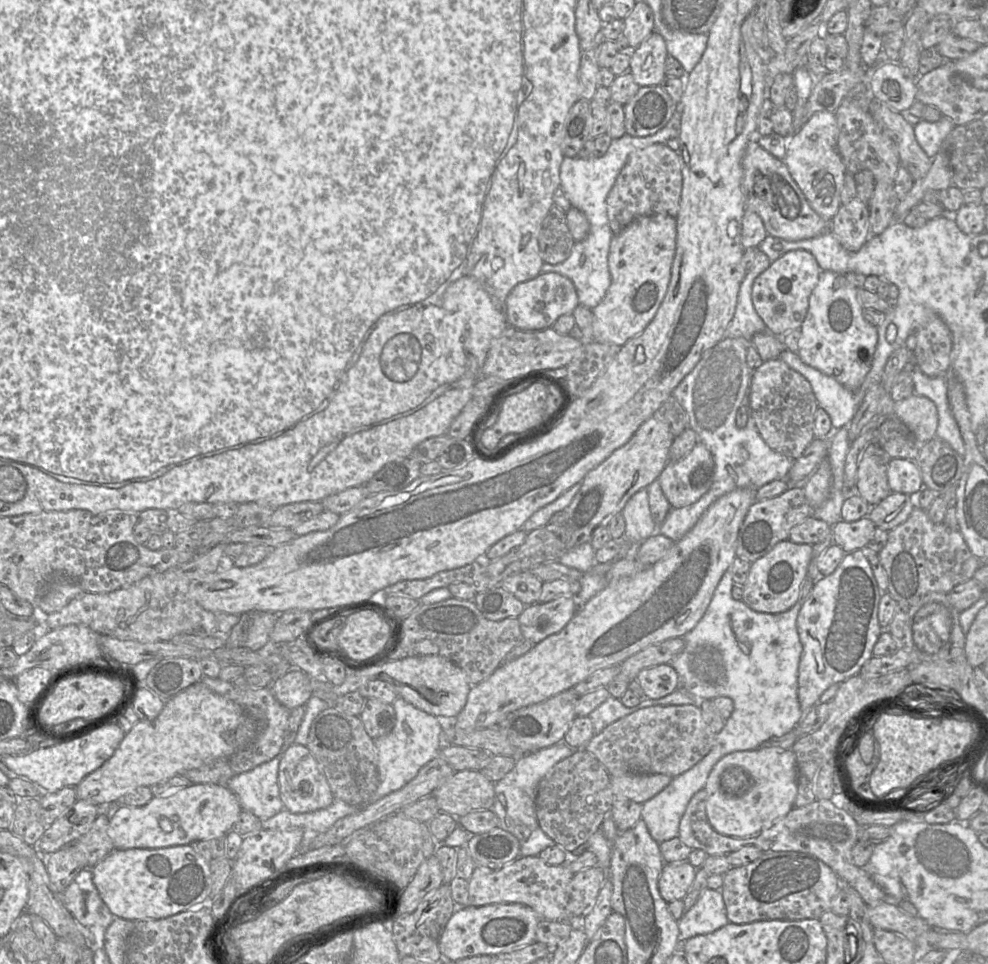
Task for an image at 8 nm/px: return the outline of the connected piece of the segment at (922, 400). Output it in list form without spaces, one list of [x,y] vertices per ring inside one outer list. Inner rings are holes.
[[[914,393],[895,402],[893,415],[906,425],[919,443],[926,443],[936,437],[938,412],[930,399]]]

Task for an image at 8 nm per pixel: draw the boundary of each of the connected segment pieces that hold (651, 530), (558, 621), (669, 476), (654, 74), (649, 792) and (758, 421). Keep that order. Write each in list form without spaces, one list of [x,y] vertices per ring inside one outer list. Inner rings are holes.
[[[642,489],[635,493],[621,511],[625,520],[624,539],[631,543],[641,543],[658,534],[659,526],[651,515],[648,492]]]
[[[559,597],[546,603],[535,603],[517,618],[526,641],[535,645],[560,632],[578,611],[577,597]]]
[[[697,443],[684,458],[669,461],[658,480],[673,509],[698,501],[710,489],[714,475],[714,459],[702,443]]]
[[[653,32],[638,47],[631,49],[629,72],[640,87],[659,85],[666,77],[668,56],[665,39]]]
[[[625,774],[611,776],[611,788],[615,798],[627,798],[644,804],[664,790],[672,780],[673,777],[665,774]]]
[[[777,358],[754,370],[749,391],[750,408],[757,430],[775,452],[797,460],[815,439],[814,420],[819,409],[809,381]]]

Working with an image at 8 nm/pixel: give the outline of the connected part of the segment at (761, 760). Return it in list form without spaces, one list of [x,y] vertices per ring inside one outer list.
[[[759,747],[730,753],[713,767],[704,789],[707,793],[707,818],[715,831],[734,837],[757,835],[795,807],[796,756],[791,748],[781,747]]]

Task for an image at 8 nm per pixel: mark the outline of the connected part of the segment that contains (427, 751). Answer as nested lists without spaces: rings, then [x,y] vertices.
[[[400,697],[392,705],[396,714],[395,726],[389,734],[374,740],[379,784],[372,802],[405,786],[425,764],[439,756],[441,749],[442,727],[436,716],[418,709]]]

